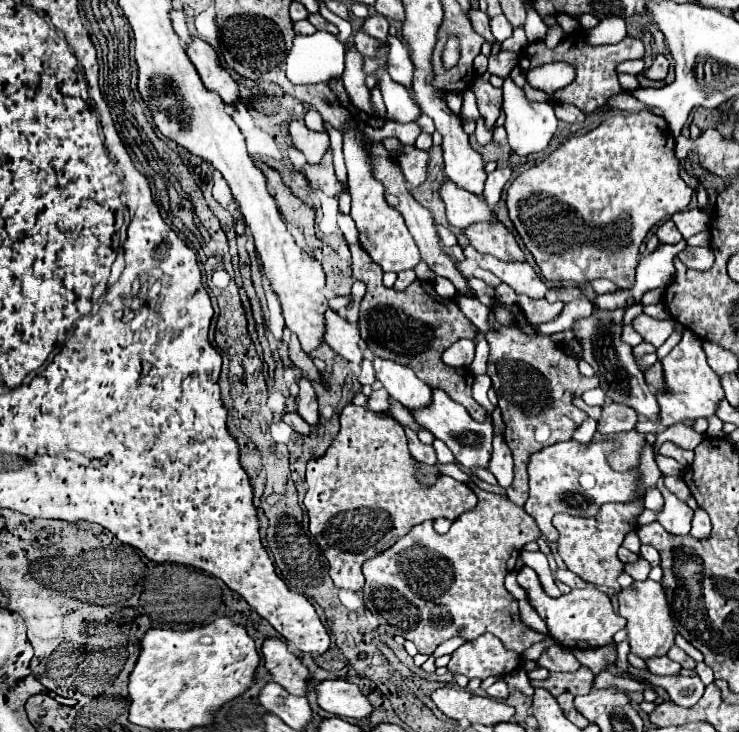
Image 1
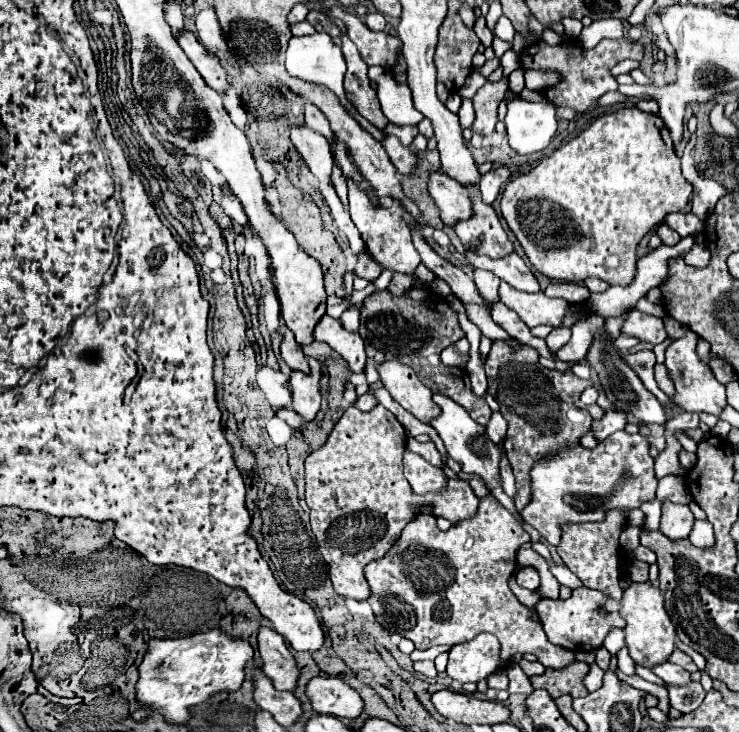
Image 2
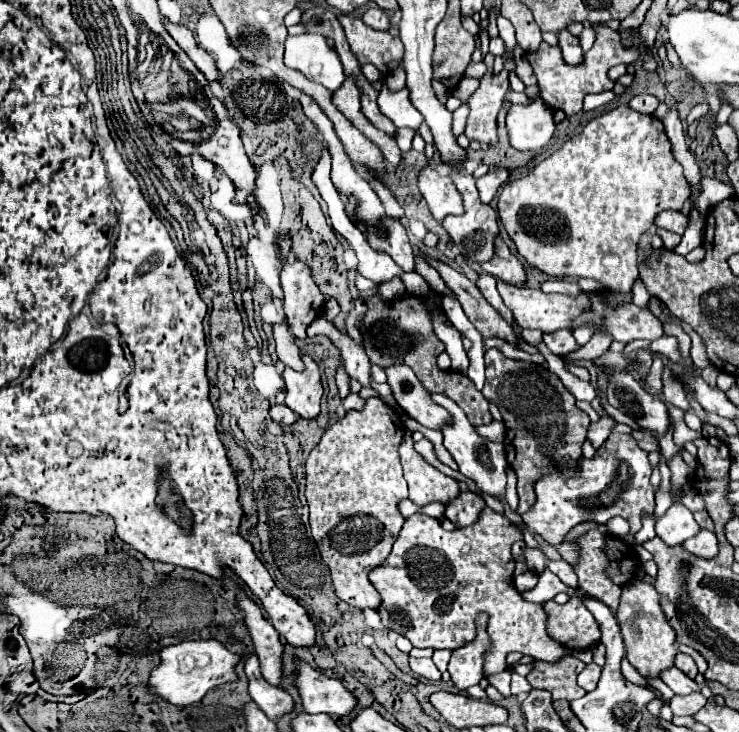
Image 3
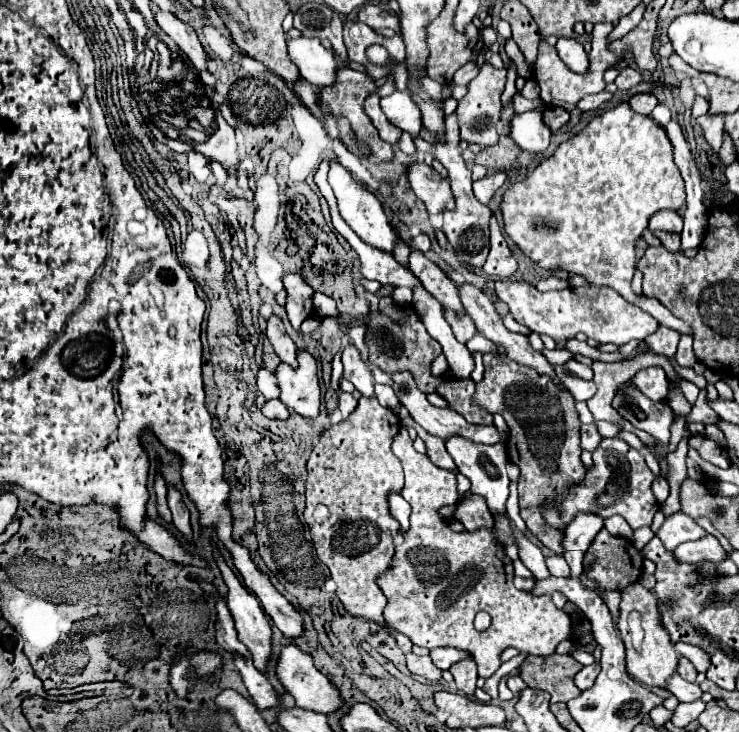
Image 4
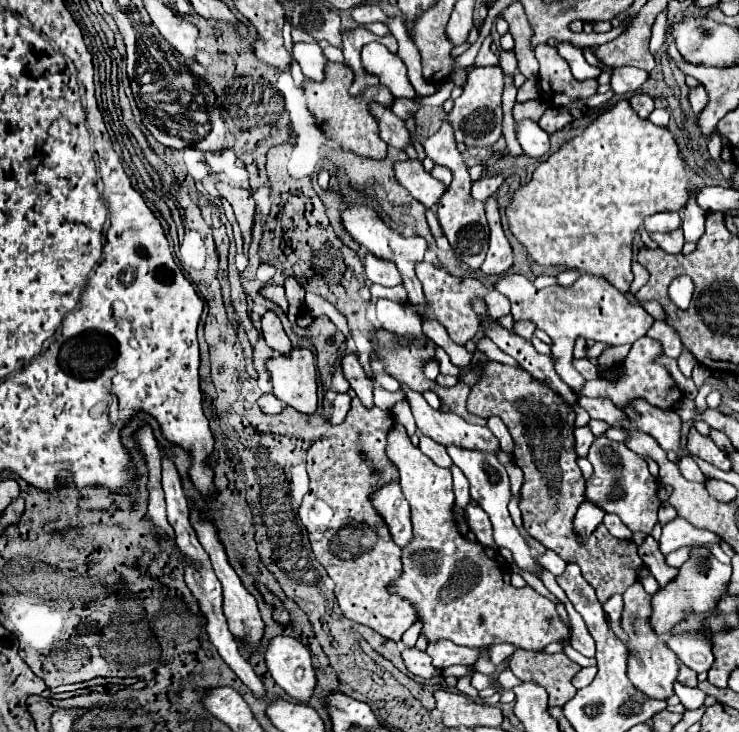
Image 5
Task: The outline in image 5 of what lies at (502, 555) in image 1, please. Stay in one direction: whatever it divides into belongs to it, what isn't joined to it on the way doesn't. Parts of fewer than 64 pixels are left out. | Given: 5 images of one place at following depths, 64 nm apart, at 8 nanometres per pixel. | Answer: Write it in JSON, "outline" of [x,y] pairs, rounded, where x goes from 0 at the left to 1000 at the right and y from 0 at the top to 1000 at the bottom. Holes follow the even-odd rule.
{"outline":[[[533,579],[533,585],[528,587],[522,617],[525,617],[525,626],[541,642],[544,675],[555,686],[555,694],[558,694],[558,738],[555,738],[555,743],[549,743],[544,749],[544,784],[536,795],[530,795],[525,801],[525,809],[549,817],[560,828],[563,844],[571,850],[568,866],[576,869],[579,877],[609,874],[622,883],[647,885],[655,893],[644,902],[641,915],[650,921],[658,921],[658,923],[663,923],[671,915],[671,910],[658,896],[658,888],[666,880],[687,877],[706,888],[733,891],[747,877],[769,874],[771,858],[760,850],[760,844],[755,842],[752,828],[744,817],[731,814],[717,801],[696,803],[690,798],[693,779],[687,776],[687,768],[677,760],[677,754],[663,746],[655,746],[650,740],[636,740],[617,724],[614,705],[612,705],[614,672],[612,672],[609,642],[590,637],[579,623],[574,623],[566,612],[560,612],[547,582],[541,582],[541,579]],[[585,760],[595,760],[595,762],[590,768],[585,768]]]}

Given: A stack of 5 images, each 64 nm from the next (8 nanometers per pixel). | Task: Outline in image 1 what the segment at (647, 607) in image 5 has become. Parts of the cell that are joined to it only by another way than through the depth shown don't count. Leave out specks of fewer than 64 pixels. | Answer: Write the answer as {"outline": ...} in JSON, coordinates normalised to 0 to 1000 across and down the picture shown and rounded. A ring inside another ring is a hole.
{"outline":[[[871,792],[871,795],[855,795],[850,803],[842,803],[836,809],[836,822],[839,822],[839,842],[850,847],[847,861],[850,861],[850,877],[858,893],[866,899],[880,899],[880,896],[893,896],[907,888],[912,880],[912,850],[904,833],[901,811],[896,798]]]}

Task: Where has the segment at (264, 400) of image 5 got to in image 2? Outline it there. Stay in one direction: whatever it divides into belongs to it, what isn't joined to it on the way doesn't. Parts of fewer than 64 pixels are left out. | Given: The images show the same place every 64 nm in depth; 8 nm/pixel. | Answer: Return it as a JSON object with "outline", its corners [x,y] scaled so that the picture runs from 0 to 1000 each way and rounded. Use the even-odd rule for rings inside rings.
{"outline":[[[382,557],[376,566],[373,566],[379,574],[384,574],[390,582],[395,582],[395,585],[409,585],[411,582],[411,574],[398,563],[398,560],[390,560],[390,557]]]}

